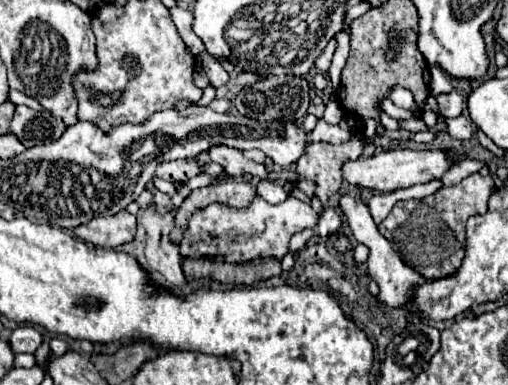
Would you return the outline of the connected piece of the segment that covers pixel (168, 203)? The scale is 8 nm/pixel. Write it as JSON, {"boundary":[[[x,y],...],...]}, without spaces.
{"boundary":[[[147,184],[145,188],[147,188],[147,190],[151,190],[151,194],[153,194],[153,204],[155,204],[155,206],[159,206],[159,208],[163,208],[163,210],[177,208],[177,206],[183,202],[183,196],[181,196],[179,192],[175,192],[173,196],[167,196],[167,194],[163,194],[163,192],[155,190],[151,184]]]}

